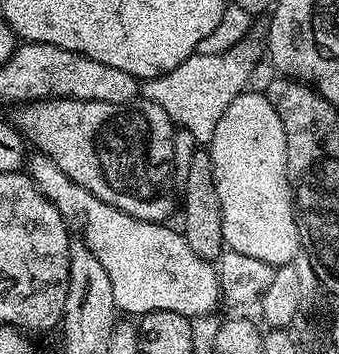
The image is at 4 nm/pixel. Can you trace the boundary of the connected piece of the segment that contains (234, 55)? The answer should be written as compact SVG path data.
M251 31L244 36L239 42L221 54L203 55L194 53L191 58L181 62L175 69L160 75L158 78L146 79L141 85L142 98L150 100L153 104L159 105L176 126L187 129L189 133L194 134L198 144L207 145L212 142L214 137L215 126L221 120L226 107L248 86L247 81L250 79L259 59L264 56L265 43L261 34L257 31Z

